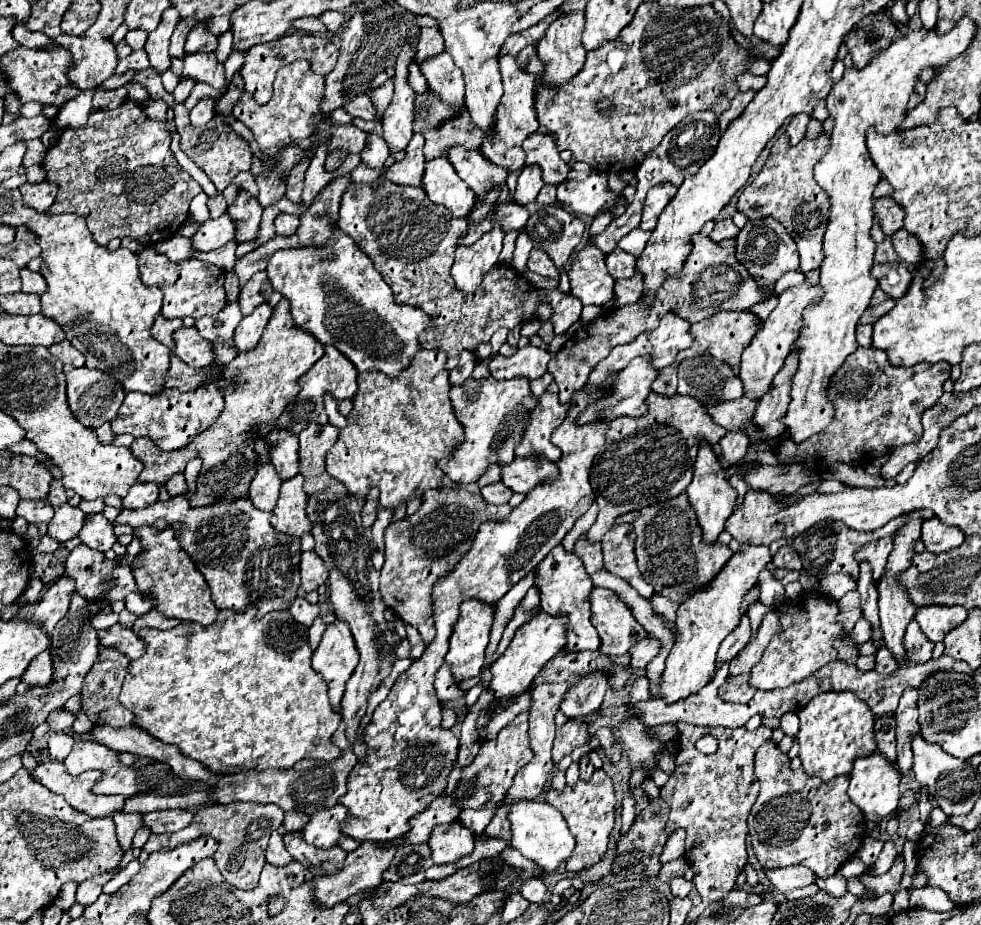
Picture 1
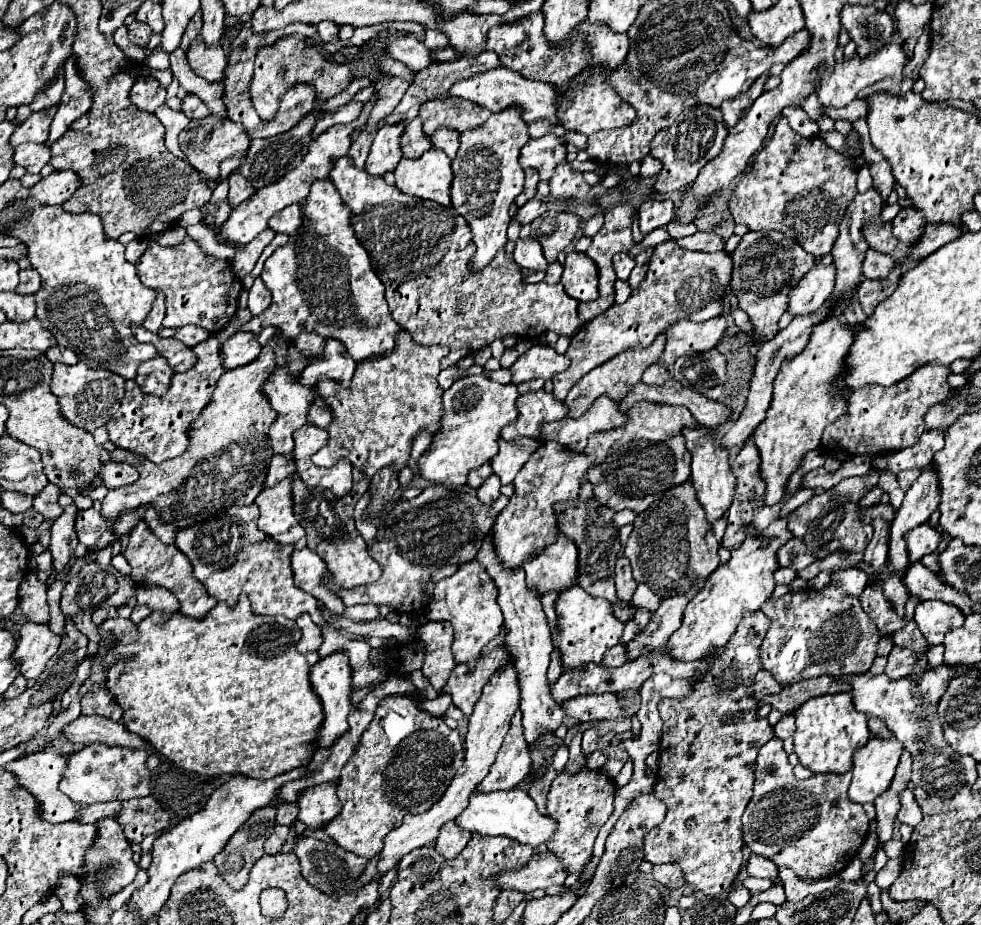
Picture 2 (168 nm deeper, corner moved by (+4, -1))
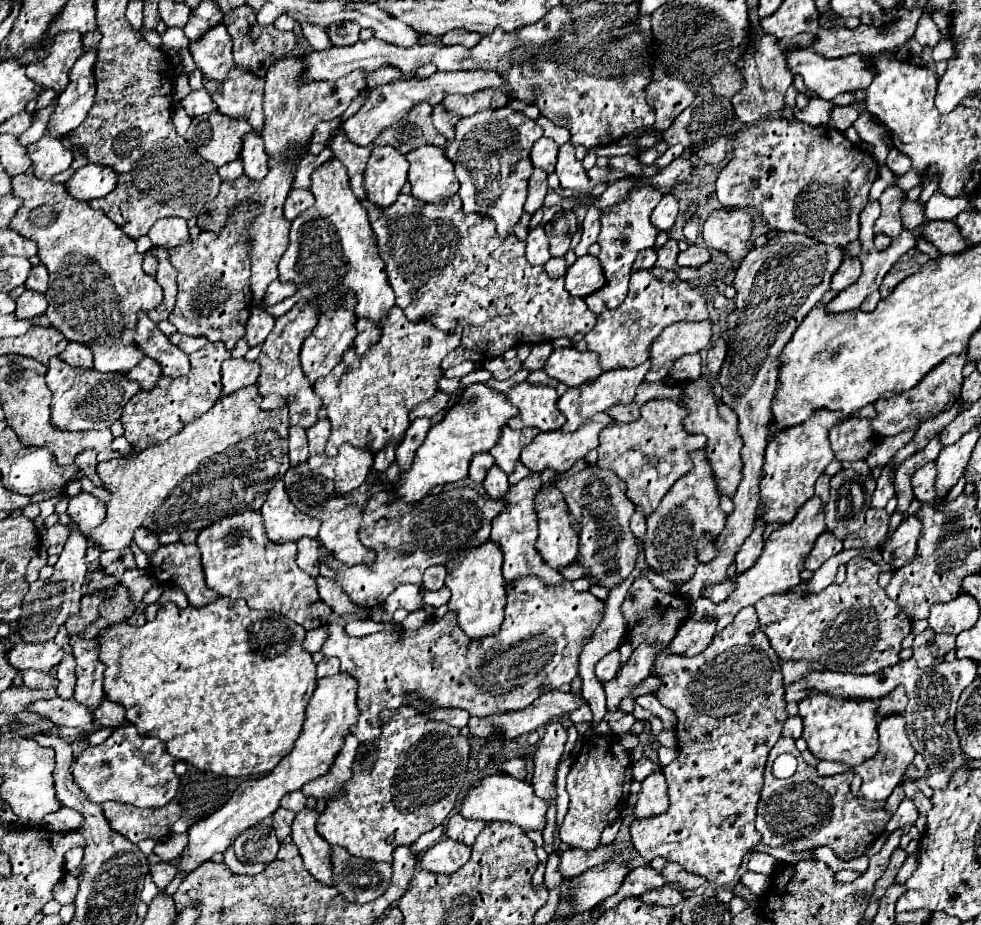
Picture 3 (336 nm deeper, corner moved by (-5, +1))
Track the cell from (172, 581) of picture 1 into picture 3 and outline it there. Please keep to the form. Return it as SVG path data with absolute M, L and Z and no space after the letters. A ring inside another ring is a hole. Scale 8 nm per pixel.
M168 544L160 546L154 554L148 556L150 574L164 584L180 586L186 592L190 606L200 608L214 602L220 596L214 594L214 590L210 590L204 582L200 550L196 544Z

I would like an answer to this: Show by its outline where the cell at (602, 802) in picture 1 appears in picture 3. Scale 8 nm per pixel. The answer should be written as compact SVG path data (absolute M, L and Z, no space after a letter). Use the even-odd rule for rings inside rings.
M594 734L582 742L574 764L568 774L570 808L560 828L560 840L570 848L594 850L600 844L602 830L612 824L624 810L624 800L630 796L632 784L632 758L620 744L620 734Z

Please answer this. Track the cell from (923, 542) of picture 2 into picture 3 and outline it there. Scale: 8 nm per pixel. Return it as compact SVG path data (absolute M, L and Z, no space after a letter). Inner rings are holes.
M908 516L900 522L900 526L894 530L890 540L882 546L882 558L892 568L902 568L916 556L916 544L920 538L920 520L916 516Z

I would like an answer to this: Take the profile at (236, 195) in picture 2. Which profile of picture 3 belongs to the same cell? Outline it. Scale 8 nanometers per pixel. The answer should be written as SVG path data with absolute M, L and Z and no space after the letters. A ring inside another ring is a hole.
M252 130L246 134L244 142L242 142L242 154L240 154L240 160L244 164L244 172L260 182L266 174L268 174L268 156L264 152L264 142L262 142L262 136Z

